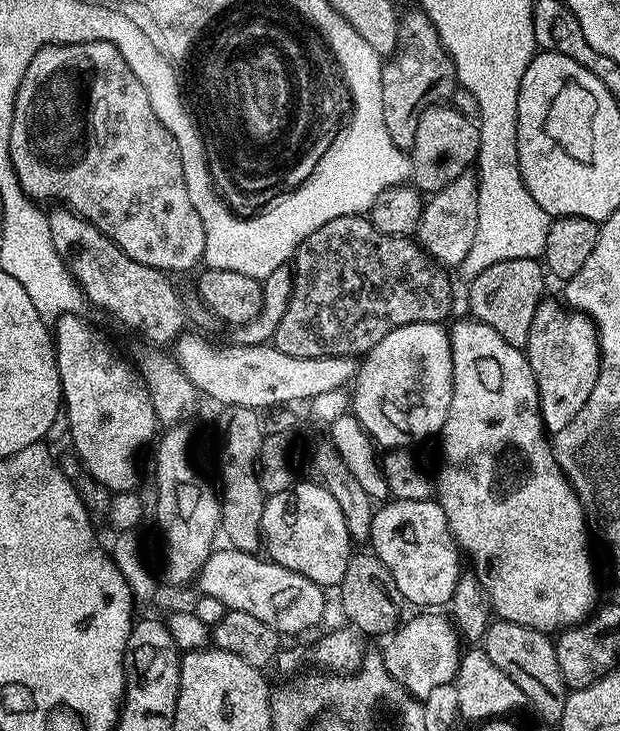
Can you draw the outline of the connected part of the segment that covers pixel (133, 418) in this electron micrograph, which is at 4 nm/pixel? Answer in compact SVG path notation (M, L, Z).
M77 314L58 316L54 321L54 343L62 387L62 408L69 416L70 443L76 447L75 455L82 461L83 468L103 488L107 488L109 493L131 492L140 480L140 472L136 469L136 451L155 434L156 428L158 429L154 402L139 371L127 359L124 361L112 349L111 342L94 325L87 324L84 318L83 315Z

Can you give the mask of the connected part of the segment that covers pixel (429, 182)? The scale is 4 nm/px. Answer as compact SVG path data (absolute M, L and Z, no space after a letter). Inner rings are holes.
M448 104L427 108L420 115L415 130L415 146L409 151L413 185L424 194L444 189L467 173L479 155L480 144L480 128L473 119Z

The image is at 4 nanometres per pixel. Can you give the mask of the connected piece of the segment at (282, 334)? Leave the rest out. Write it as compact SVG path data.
M364 214L334 218L330 222L326 222L326 226L314 230L314 234L310 234L310 238L306 238L297 246L296 255L291 261L290 267L292 269L290 304L286 306L286 314L283 315L282 322L278 322L278 330L274 337L276 348L282 350L282 354L290 354L290 358L326 358L327 356L355 356L360 358L378 342L382 342L382 338L386 338L386 334L390 334L390 330L398 330L402 326L410 326L411 324L439 324L447 321L453 315L453 313L451 314L452 280L448 277L451 275L443 267L433 263L415 239L382 234L382 230L378 230L372 224L371 219Z

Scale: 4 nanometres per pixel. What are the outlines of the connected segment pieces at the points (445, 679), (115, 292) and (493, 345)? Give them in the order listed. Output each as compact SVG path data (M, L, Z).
M420 610L415 613L417 616L412 616L403 621L400 627L395 632L387 637L388 645L382 648L384 657L384 665L386 670L396 679L396 683L413 698L425 698L431 692L439 690L443 684L451 685L456 678L456 667L460 664L462 655L462 637L456 630L455 624L447 615L441 614L436 610Z
M56 206L53 208L56 209L51 209L51 211L48 212L48 221L50 222L50 238L54 238L54 250L58 250L58 258L62 258L62 262L70 270L73 280L80 285L80 291L84 293L85 301L87 301L91 307L93 304L94 307L101 308L101 310L104 312L109 312L109 314L112 315L118 323L125 324L125 326L128 327L132 332L137 332L137 334L140 335L139 339L141 341L147 342L152 346L171 345L173 341L175 341L177 337L179 337L181 333L185 331L186 328L186 325L184 325L184 316L186 320L186 308L184 312L184 304L182 301L180 301L180 296L178 293L176 293L175 286L168 281L171 279L169 279L169 277L165 275L165 273L161 272L158 268L151 268L142 262L134 262L134 258L130 258L130 254L126 254L106 234L102 234L102 230L98 230L98 226L94 226L92 223L90 223L90 221L85 220L84 217L78 215L77 212L73 212L71 208L67 206Z
M471 318L455 320L451 321L448 333L452 347L452 397L450 398L450 410L446 414L444 428L440 431L438 437L440 456L445 460L445 464L441 466L440 473L435 473L434 476L435 499L438 501L441 510L446 514L448 527L452 529L452 534L456 537L456 543L461 553L466 554L467 559L468 556L472 559L472 564L476 567L473 568L474 574L479 578L480 585L488 594L491 611L499 619L518 622L522 626L530 626L538 629L539 632L549 634L583 624L598 607L596 572L592 569L592 552L588 549L588 528L590 529L590 524L586 519L584 505L576 497L576 489L572 487L568 477L564 475L564 469L556 463L553 441L546 435L546 429L540 417L538 386L534 374L530 370L530 362L521 349L510 346L510 342L506 342L506 338L502 338L502 334L490 330L490 326L486 326L481 320Z

